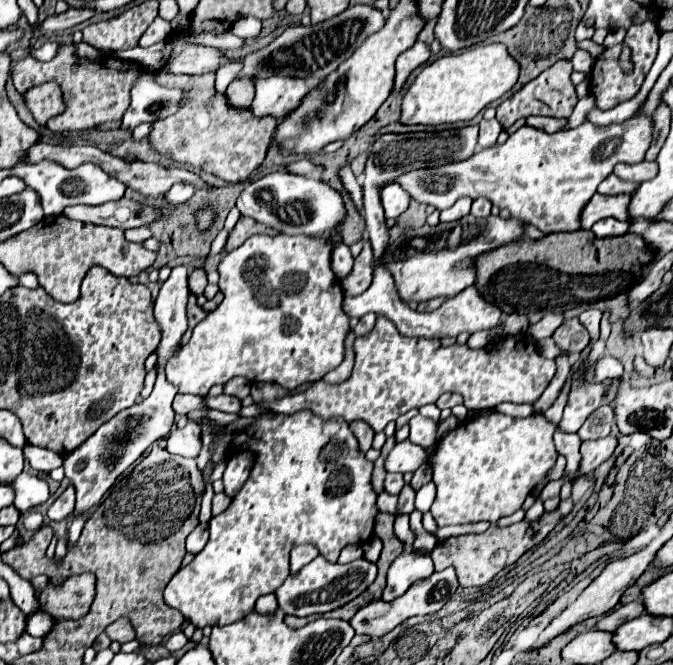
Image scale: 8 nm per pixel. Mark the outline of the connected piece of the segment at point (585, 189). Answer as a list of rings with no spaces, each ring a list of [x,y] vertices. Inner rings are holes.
[[[646,114],[604,128],[582,122],[574,130],[554,134],[522,126],[502,146],[480,150],[462,162],[412,170],[392,182],[400,184],[412,200],[432,204],[438,210],[450,208],[460,196],[484,196],[498,208],[508,208],[514,218],[540,228],[544,234],[576,232],[580,230],[580,214],[588,198],[596,194],[598,184],[612,174],[618,162],[636,164],[644,160],[650,142],[652,116]]]

